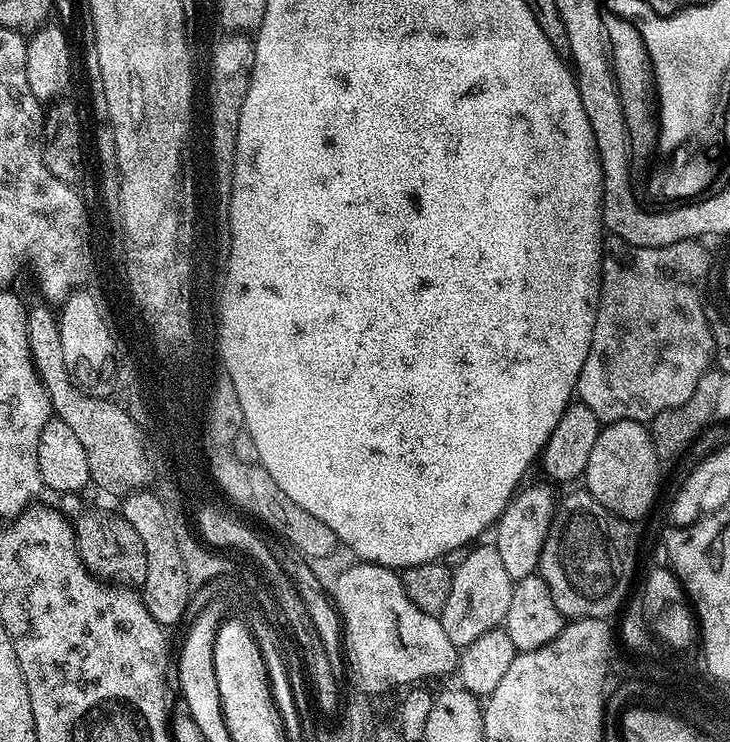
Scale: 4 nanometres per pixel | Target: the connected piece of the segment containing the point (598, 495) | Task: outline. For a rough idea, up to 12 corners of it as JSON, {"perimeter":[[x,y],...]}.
{"perimeter":[[639,420],[601,427],[582,484],[606,510],[652,512],[662,462]]}

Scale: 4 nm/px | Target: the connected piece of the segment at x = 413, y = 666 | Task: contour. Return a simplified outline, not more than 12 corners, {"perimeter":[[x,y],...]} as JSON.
{"perimeter":[[353,563],[336,580],[346,660],[375,688],[457,667],[437,617],[399,575]]}

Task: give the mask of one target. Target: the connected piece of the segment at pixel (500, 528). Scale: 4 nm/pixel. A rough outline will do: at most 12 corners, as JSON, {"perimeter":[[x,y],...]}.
{"perimeter":[[521,487],[494,525],[512,581],[537,575],[558,496]]}

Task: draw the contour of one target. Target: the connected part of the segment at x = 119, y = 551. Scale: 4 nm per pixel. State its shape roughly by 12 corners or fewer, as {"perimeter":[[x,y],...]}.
{"perimeter":[[119,514],[75,517],[88,571],[143,585],[146,550]]}

